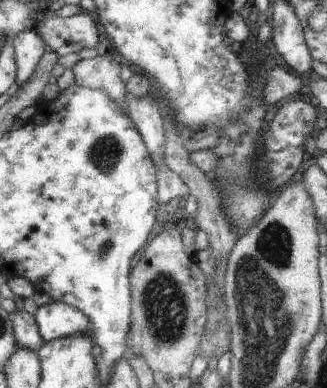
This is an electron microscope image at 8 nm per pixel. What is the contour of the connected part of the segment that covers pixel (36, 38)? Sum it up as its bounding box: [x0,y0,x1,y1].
[16,30,49,85]

